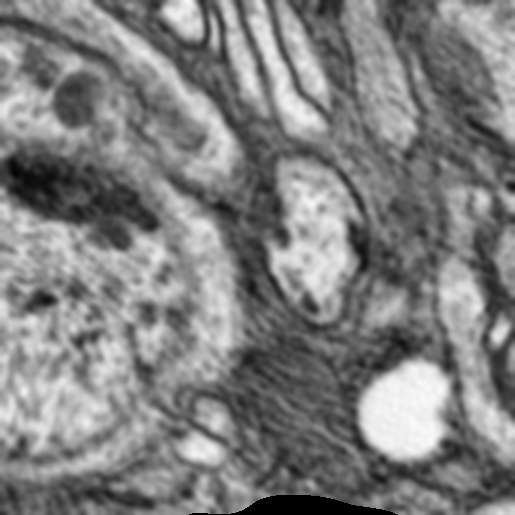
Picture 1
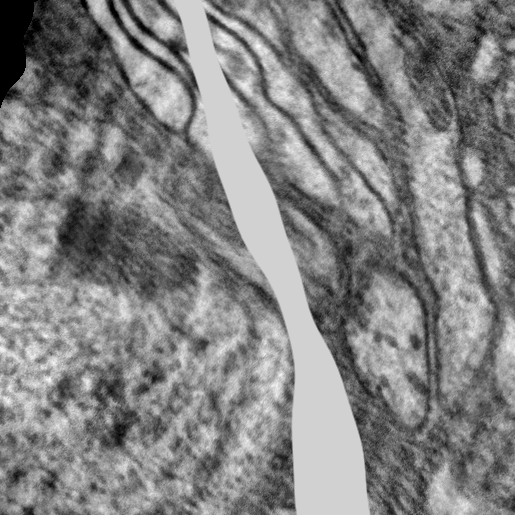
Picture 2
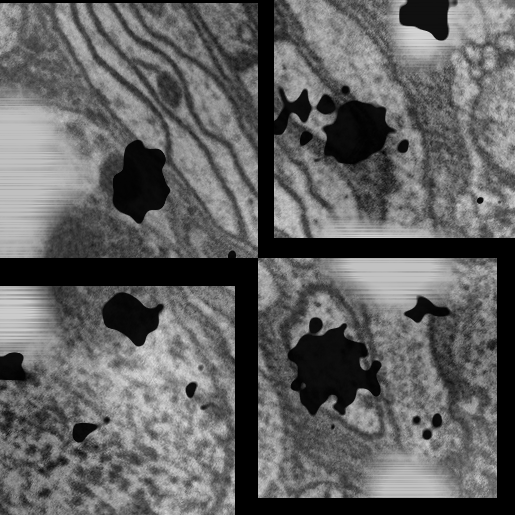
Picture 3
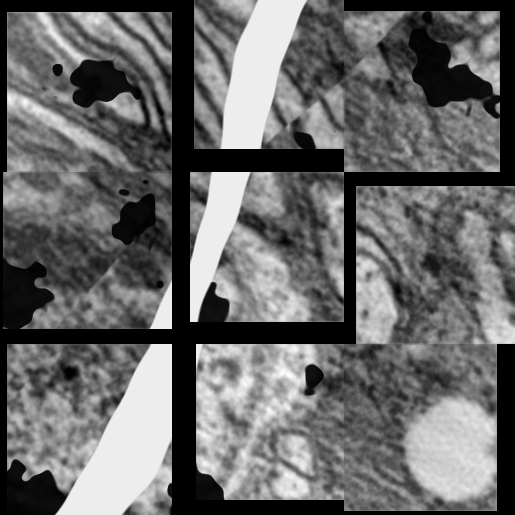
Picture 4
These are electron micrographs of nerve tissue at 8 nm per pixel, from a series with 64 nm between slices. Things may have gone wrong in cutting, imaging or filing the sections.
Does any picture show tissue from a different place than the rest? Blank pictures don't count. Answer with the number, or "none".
none

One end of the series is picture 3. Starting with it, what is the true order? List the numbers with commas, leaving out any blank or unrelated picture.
3, 2, 1, 4

